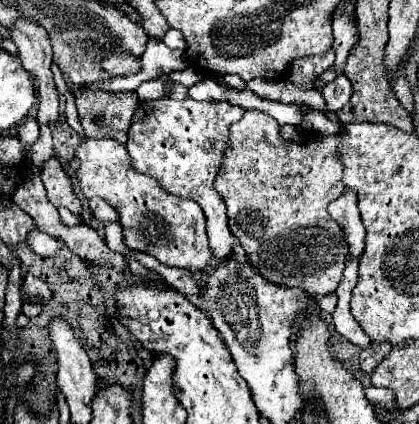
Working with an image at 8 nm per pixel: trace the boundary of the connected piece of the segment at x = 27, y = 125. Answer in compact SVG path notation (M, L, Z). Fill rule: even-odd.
M24 120L20 124L20 140L28 146L32 146L38 140L40 132L38 132L38 122L36 120Z

